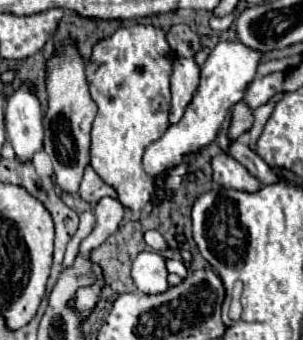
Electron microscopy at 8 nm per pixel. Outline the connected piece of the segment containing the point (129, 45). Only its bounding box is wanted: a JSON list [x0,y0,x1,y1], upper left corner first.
[86,24,174,210]

